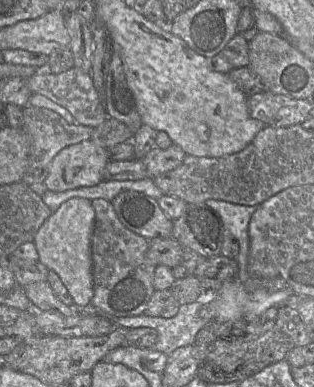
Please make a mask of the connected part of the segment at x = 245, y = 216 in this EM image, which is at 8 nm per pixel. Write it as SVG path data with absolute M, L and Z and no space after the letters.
M213 199L207 200L205 203L219 214L224 228L228 229L238 241L238 275L236 279L239 281L248 279L250 276L247 270L249 254L248 226L251 216L257 210L258 205L237 205L234 203Z

